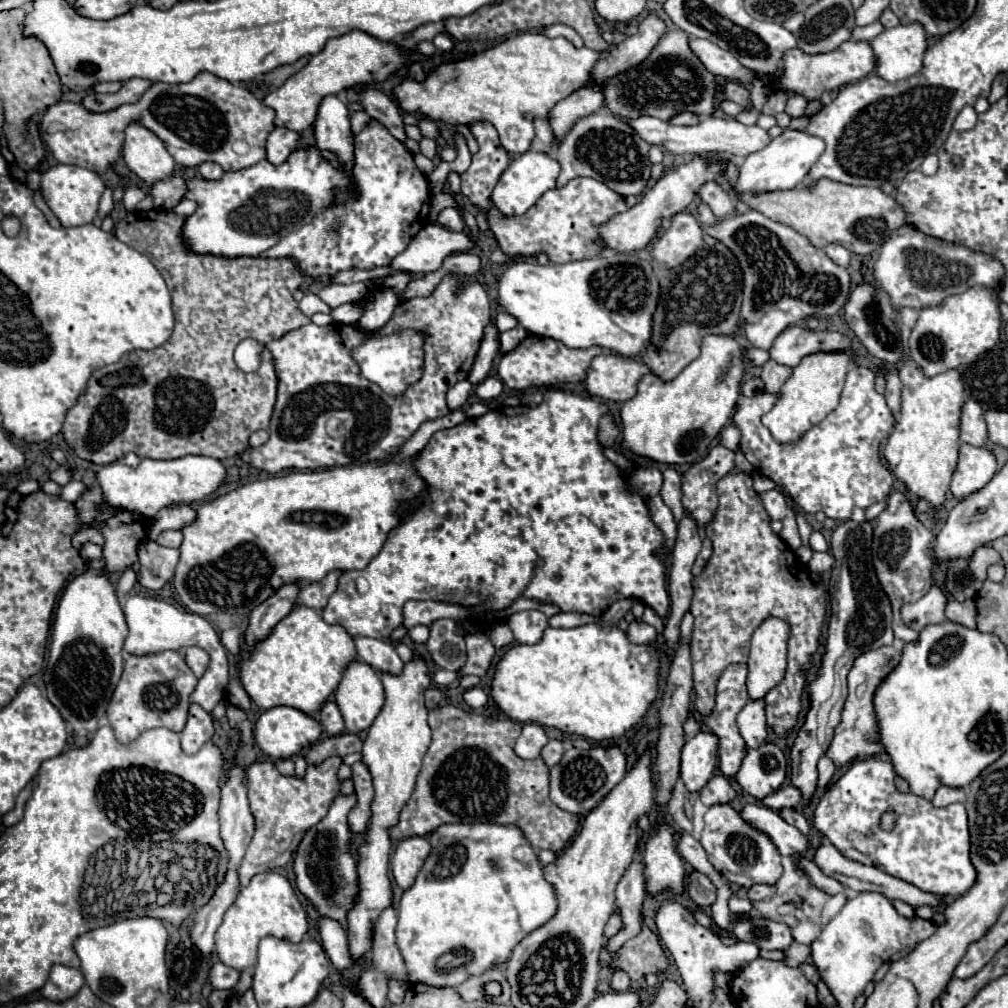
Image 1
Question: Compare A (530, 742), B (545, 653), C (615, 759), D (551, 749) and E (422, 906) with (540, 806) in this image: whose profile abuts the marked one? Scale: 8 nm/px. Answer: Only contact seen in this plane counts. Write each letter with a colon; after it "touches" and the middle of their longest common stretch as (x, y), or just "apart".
A: touches (516, 753)
B: touches (516, 720)
C: touches (556, 804)
D: touches (544, 761)
E: touches (489, 822)

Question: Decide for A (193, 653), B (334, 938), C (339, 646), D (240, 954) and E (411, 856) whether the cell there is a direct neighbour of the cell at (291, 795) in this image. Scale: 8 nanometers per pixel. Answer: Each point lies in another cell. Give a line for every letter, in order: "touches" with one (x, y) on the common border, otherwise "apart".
A: apart
B: apart
C: apart
D: touches (257, 874)
E: apart

